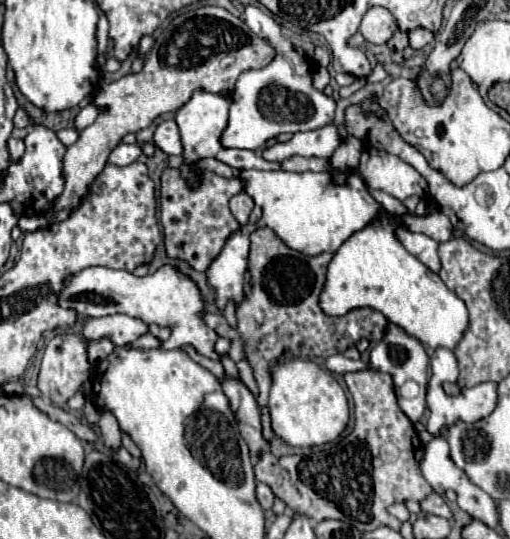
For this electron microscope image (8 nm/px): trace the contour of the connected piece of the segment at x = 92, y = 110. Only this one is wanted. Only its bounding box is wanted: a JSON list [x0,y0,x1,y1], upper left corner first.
[75,103,99,129]

